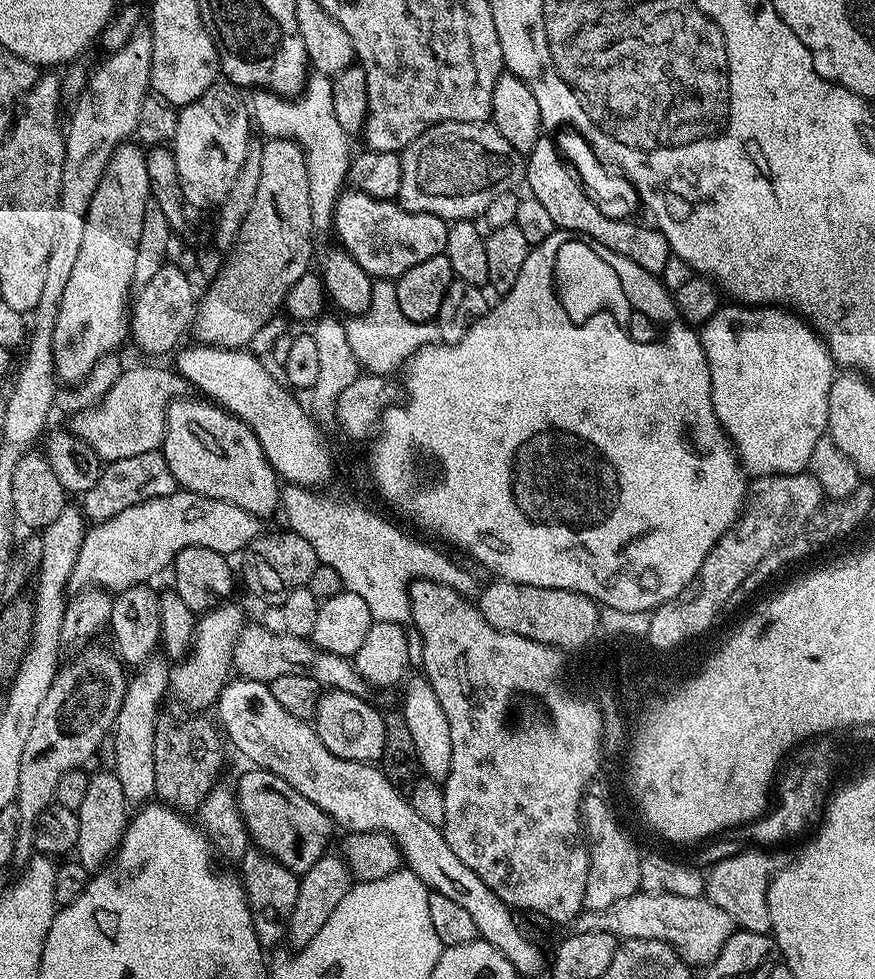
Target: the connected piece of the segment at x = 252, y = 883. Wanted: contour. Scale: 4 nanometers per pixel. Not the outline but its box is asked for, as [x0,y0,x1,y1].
[238,846,300,950]

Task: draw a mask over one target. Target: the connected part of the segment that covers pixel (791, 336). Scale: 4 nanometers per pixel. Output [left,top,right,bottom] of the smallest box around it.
[698,302,834,478]

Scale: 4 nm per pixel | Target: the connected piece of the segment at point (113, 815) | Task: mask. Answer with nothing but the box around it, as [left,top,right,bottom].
[75,771,130,870]

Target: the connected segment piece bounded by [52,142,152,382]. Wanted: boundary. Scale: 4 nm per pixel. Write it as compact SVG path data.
M136 142L120 144L110 154L94 198L90 198L82 251L74 261L58 306L58 322L54 322L54 366L61 381L83 381L102 357L115 353L118 350L115 348L122 347L124 340L126 344L129 339L134 261L138 259L138 238L142 238L142 222L151 195L145 149Z

